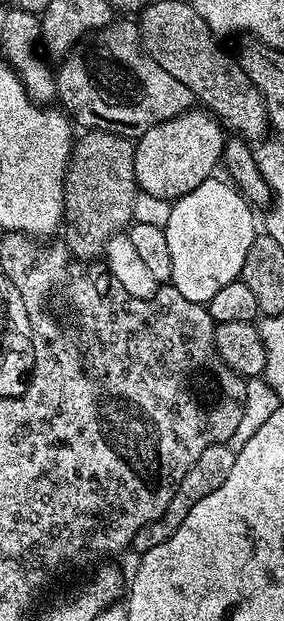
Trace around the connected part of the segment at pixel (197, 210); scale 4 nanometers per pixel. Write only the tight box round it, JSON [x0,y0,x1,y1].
[164,175,258,303]

